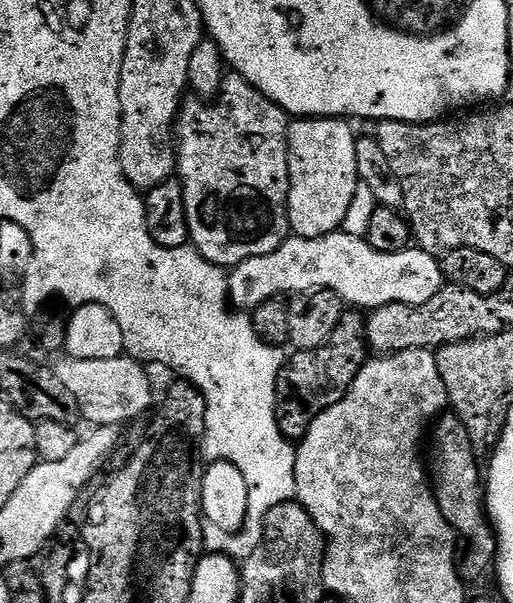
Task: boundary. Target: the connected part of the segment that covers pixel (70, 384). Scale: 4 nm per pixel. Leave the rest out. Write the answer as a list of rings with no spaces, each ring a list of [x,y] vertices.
[[[127,355],[114,359],[78,359],[65,356],[64,361],[54,365],[58,379],[62,379],[66,391],[78,399],[80,416],[86,422],[93,421],[93,426],[127,426],[127,421],[140,417],[152,405],[152,381],[148,378],[149,370],[134,357]]]

